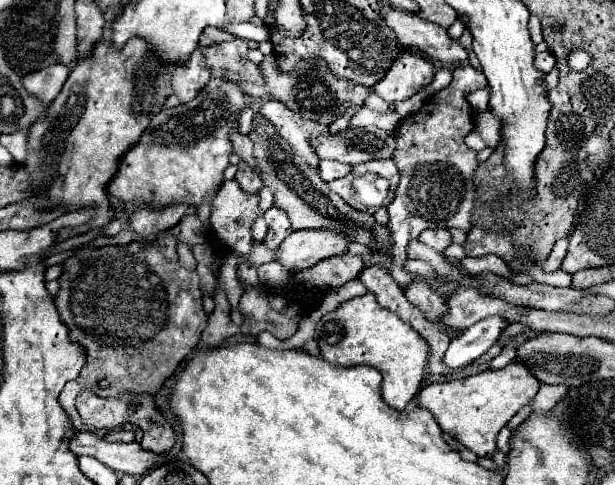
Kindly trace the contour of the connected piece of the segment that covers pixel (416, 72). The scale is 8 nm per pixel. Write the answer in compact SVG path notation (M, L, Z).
M402 52L400 60L394 60L384 78L374 86L374 92L386 102L394 104L412 98L420 88L434 80L434 64L420 54Z

